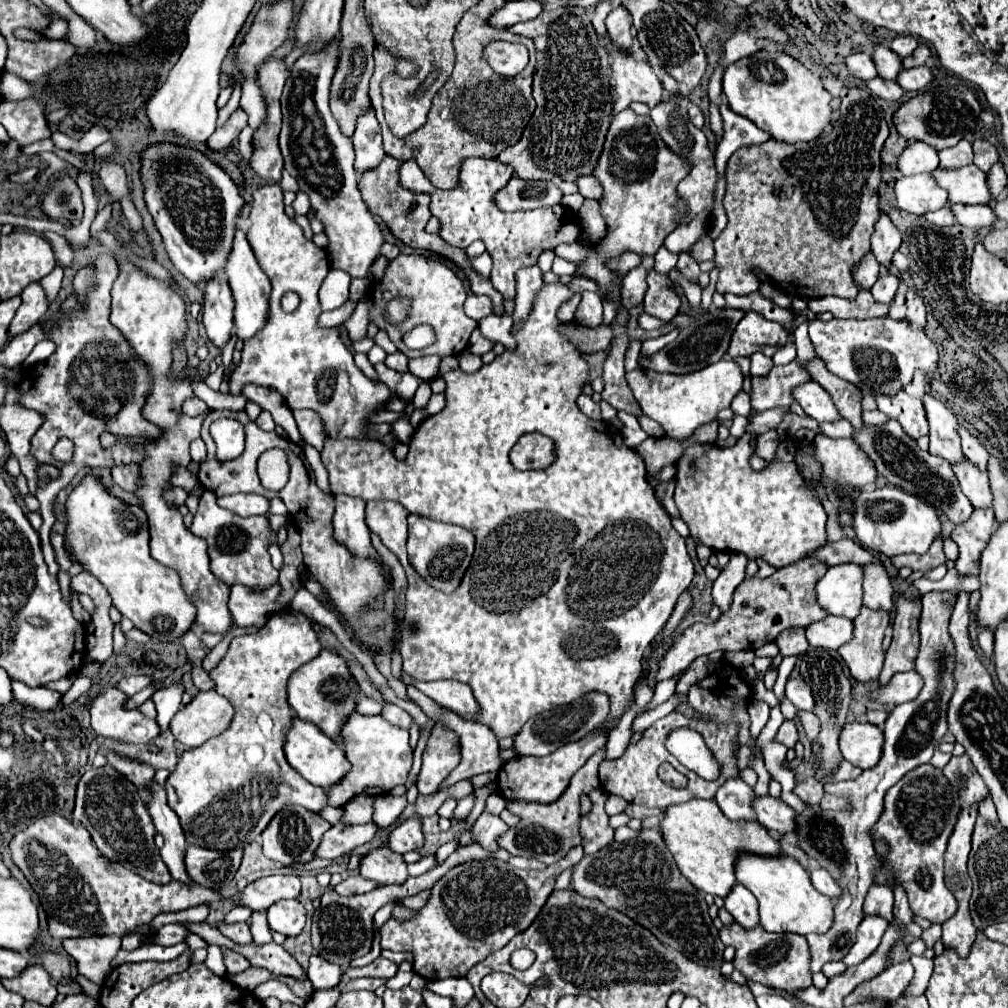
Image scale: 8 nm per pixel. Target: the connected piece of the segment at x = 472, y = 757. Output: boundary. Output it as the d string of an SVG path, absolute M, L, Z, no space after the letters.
M413 685L406 686L407 693L409 693L409 697L423 709L423 713L429 717L429 719L433 719L435 723L445 723L447 727L451 727L455 733L457 733L457 737L459 737L459 741L461 741L461 763L451 771L451 775L441 783L439 790L443 790L443 785L445 785L445 789L447 787L451 787L453 783L457 783L457 781L461 781L461 779L469 779L469 777L473 777L473 775L479 775L479 773L487 773L487 771L497 771L499 767L501 767L501 761L497 759L499 757L499 739L497 739L497 735L493 733L493 729L491 727L487 727L487 725L483 725L483 723L475 723L475 721L465 721L465 719L461 719L459 715L455 715L455 713L451 713L451 711L447 711L447 709L443 709L443 707L439 707L433 699L429 699L427 695L423 695L419 689L415 689Z

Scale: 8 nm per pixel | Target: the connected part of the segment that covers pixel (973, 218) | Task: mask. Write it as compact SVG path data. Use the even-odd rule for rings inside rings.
M951 205L947 207L953 211L955 221L963 227L991 227L995 221L995 213L989 205Z

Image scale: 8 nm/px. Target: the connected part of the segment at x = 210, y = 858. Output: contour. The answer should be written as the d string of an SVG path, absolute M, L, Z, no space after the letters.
M189 845L185 851L187 875L197 885L203 885L209 889L219 889L227 881L231 881L235 871L239 869L241 851L243 849L221 853L221 851L211 851L211 849L201 849L201 847Z

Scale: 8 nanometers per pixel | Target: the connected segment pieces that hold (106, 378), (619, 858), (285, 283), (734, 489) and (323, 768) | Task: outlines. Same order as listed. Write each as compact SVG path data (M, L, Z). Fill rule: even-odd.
M101 255L95 265L83 267L77 271L73 285L75 293L79 293L83 299L87 299L87 305L81 313L71 315L71 319L61 321L57 329L51 333L41 333L39 325L33 325L29 331L33 331L33 341L51 339L57 343L55 355L51 355L47 361L34 366L37 377L31 387L23 387L25 383L21 378L19 382L19 402L25 407L31 407L45 415L45 423L37 429L37 433L31 439L31 455L39 459L41 463L51 463L61 469L63 477L49 479L45 487L37 487L35 497L41 503L41 517L43 525L39 531L43 557L47 561L47 567L53 575L59 573L59 565L53 559L53 549L49 543L49 531L55 523L53 517L53 501L55 495L69 485L73 475L83 465L91 467L107 467L107 465L119 465L119 463L141 463L145 459L143 447L131 447L129 439L141 437L141 439L157 439L161 435L161 429L147 421L143 417L143 405L147 403L147 393L151 391L151 375L147 371L147 365L135 357L135 351L127 341L123 341L123 335L119 329L115 329L109 323L109 305L111 305L111 285L117 277L117 263L115 259ZM111 433L119 437L119 441L113 447L103 449L101 447L101 435ZM59 437L69 437L75 443L75 459L69 465L63 465L51 457L51 449L57 443Z
M641 829L639 837L633 837L631 841L613 841L595 855L583 857L579 865L575 865L571 889L625 913L649 929L661 943L681 951L697 965L721 969L725 945L707 913L703 893L679 873L673 855L657 829Z
M265 185L253 193L249 219L251 227L247 239L259 267L271 281L271 297L267 325L243 345L243 359L229 381L231 395L239 395L241 385L245 383L271 387L279 391L290 410L311 409L319 413L327 439L369 441L367 419L383 411L393 397L393 391L387 389L385 383L363 375L353 363L353 353L341 340L339 327L317 327L317 317L321 315L318 291L331 269L325 249L305 239L301 227L285 215L283 191L279 185ZM289 289L299 289L301 297L301 305L293 313L281 309L281 297Z
M743 435L733 447L689 447L676 462L677 509L681 513L681 519L687 523L691 539L695 543L703 543L713 551L739 551L745 553L749 559L763 557L773 567L785 567L823 545L827 513L823 505L819 505L819 501L815 499L813 491L805 487L803 477L797 473L797 447L791 441L781 441L781 451L777 451L775 459L761 471L753 471L749 467L749 455L753 455L753 441L753 435Z
M297 715L293 717L293 723L291 723L291 729L289 729L287 737L285 737L285 747L283 749L285 749L285 757L287 757L289 765L299 775L303 775L309 783L319 785L323 789L327 789L329 785L339 781L339 777L343 777L349 771L349 767L351 767L337 741L327 737L319 727L299 719Z

